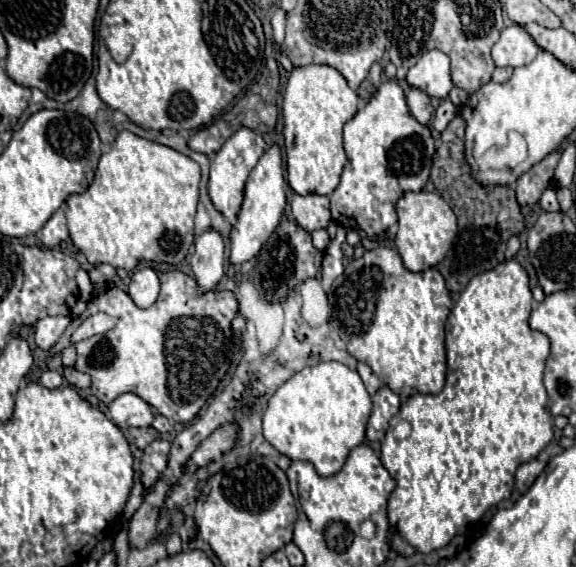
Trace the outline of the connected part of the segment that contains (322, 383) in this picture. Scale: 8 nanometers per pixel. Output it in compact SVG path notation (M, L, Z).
M339 361L317 363L297 371L269 399L263 415L265 439L289 459L311 461L319 475L335 475L351 447L365 439L365 425L371 413L371 397L357 371Z

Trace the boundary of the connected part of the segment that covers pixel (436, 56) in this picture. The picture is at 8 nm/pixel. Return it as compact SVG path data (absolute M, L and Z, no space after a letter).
M427 51L407 73L407 83L411 87L419 87L429 97L445 99L453 89L453 81L449 75L449 57L439 51Z

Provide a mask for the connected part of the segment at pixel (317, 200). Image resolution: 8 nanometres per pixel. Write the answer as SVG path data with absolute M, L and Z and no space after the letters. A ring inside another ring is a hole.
M295 195L291 201L291 211L295 221L309 233L331 223L329 197L323 195Z

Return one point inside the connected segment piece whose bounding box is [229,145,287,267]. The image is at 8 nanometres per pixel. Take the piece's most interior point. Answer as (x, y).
(264, 201)

